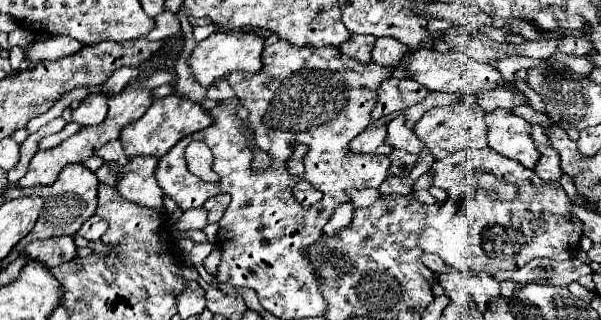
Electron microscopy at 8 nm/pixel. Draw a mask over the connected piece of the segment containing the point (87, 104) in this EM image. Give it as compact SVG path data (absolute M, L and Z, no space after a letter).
M89 96L81 102L79 108L73 110L71 122L77 122L79 126L95 126L107 118L107 96Z

